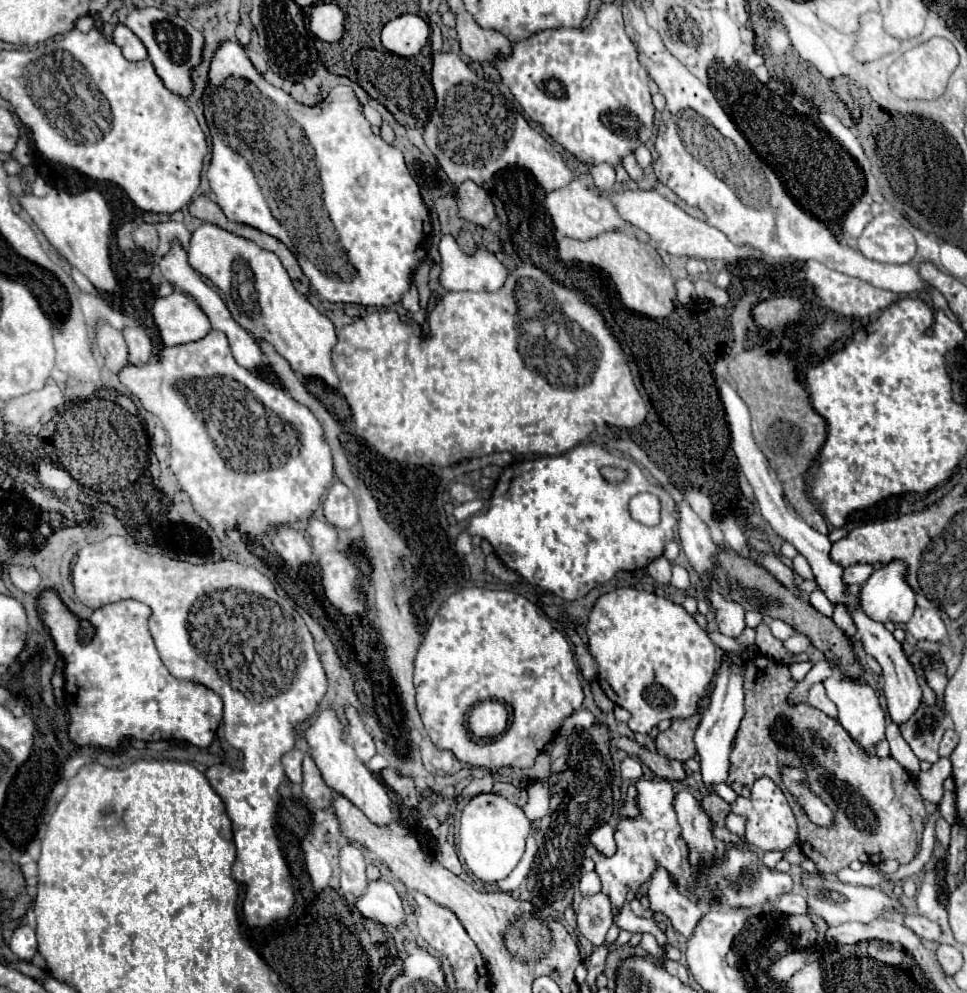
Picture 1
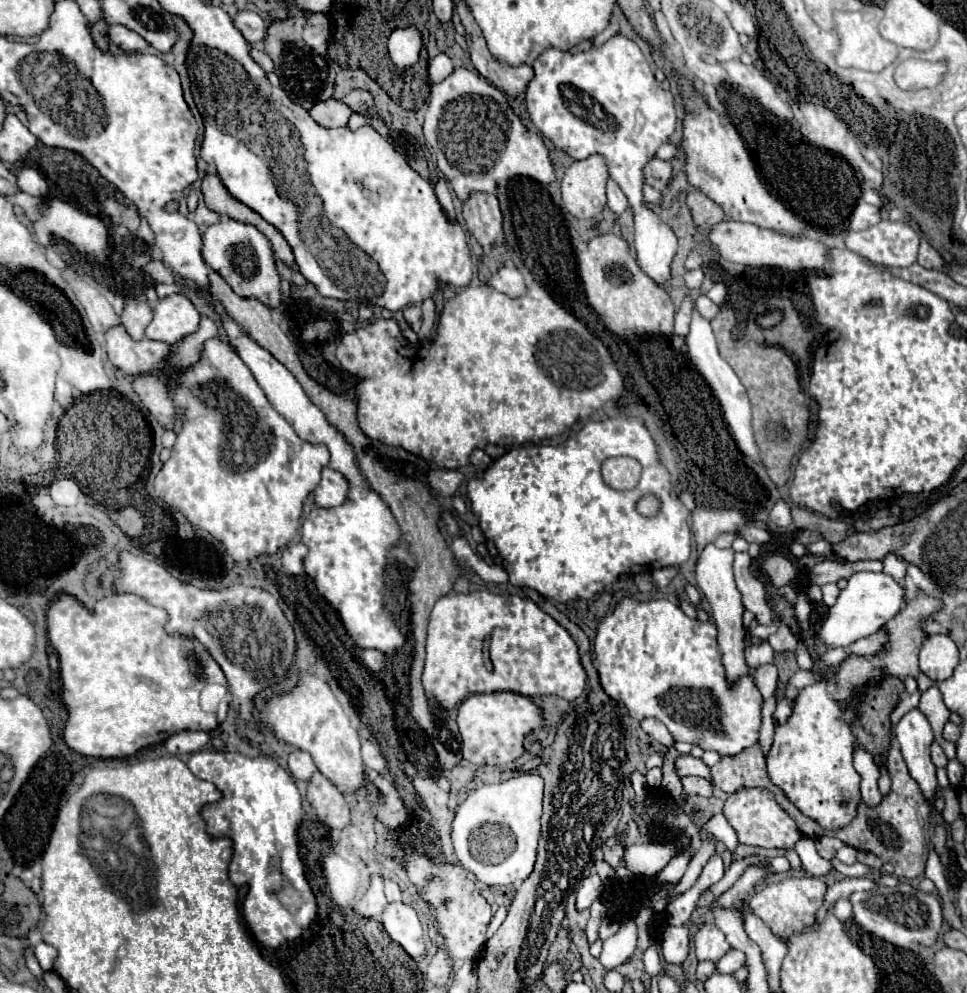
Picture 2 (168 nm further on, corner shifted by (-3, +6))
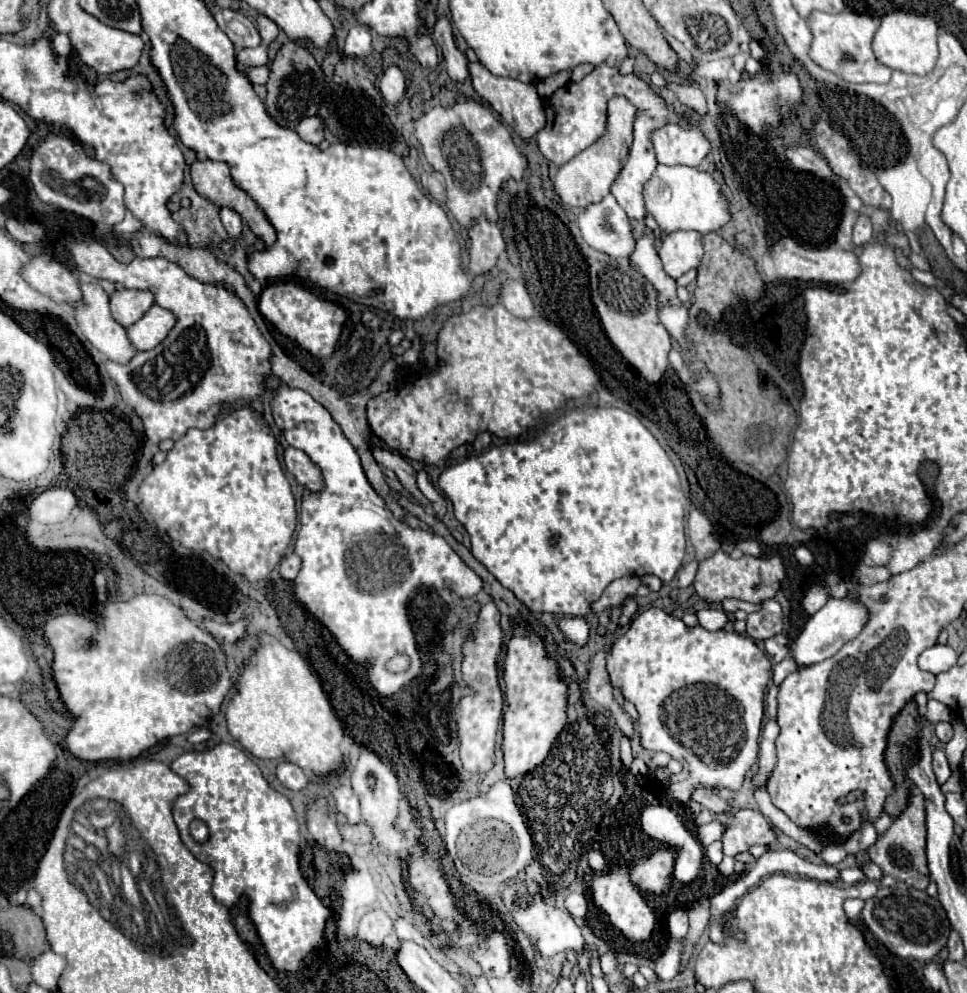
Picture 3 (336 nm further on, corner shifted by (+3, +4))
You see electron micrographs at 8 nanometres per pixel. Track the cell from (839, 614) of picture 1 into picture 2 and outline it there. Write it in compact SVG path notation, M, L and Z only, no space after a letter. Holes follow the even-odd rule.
M826 583L824 587L822 587L822 601L828 605L828 607L832 607L832 603L836 603L836 599L838 599L838 595L840 595L840 589L838 589L838 585L836 583Z

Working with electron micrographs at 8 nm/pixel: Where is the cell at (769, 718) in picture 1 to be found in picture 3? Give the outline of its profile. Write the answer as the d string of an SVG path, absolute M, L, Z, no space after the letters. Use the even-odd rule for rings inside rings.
M922 793L912 795L906 811L898 819L894 819L886 835L878 837L878 841L868 849L868 855L886 875L894 877L906 887L926 891L930 883L930 871L926 863L926 807L924 807Z

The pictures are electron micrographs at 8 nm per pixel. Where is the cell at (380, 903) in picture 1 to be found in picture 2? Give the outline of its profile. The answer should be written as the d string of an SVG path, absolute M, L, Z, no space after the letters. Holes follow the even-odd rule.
M388 903L382 911L382 925L388 935L398 941L404 951L412 957L422 957L426 953L424 929L416 911L406 903Z

